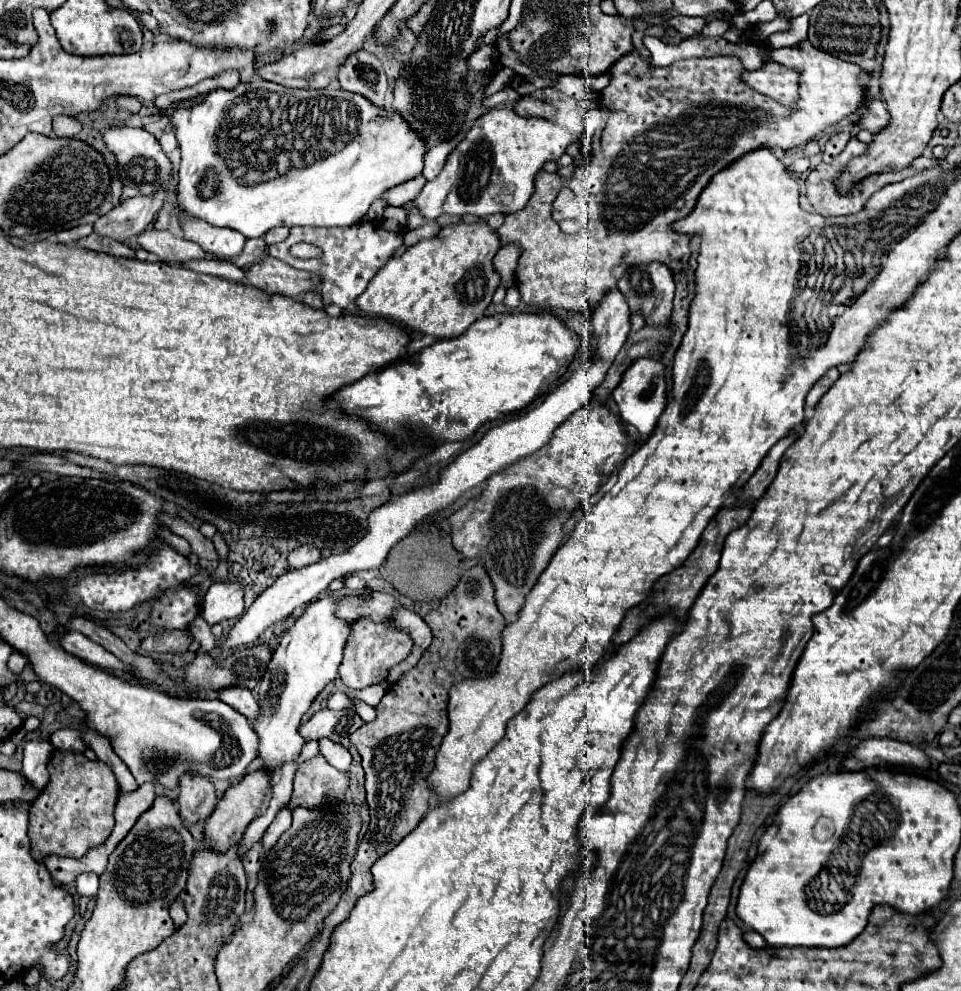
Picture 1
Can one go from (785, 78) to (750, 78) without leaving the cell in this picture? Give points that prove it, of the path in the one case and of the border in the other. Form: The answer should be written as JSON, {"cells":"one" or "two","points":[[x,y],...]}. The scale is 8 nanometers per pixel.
{"cells":"one","points":[[768,75]]}

